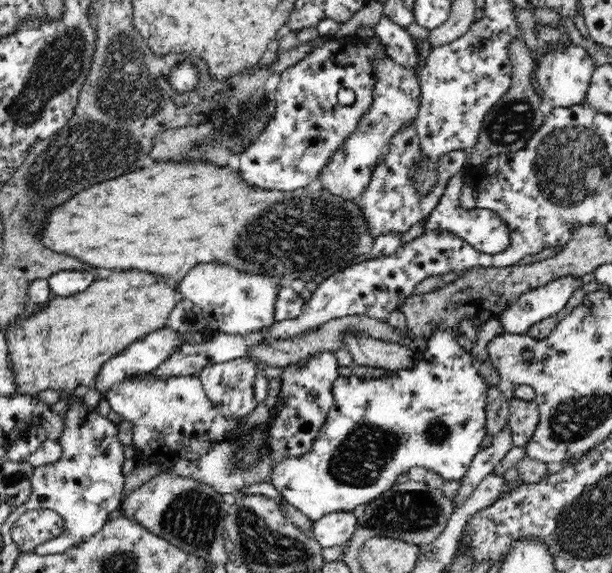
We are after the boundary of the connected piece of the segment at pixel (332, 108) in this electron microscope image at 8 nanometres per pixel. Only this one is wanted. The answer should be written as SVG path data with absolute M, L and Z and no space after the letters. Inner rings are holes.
M357 36L347 37L335 44L335 39L325 41L316 49L313 49L300 63L287 68L281 74L281 80L274 93L275 109L273 120L265 127L252 145L249 145L239 155L239 167L237 173L249 187L263 190L280 190L283 192L305 188L312 180L317 179L317 174L333 152L345 142L345 138L357 128L359 118L369 110L371 106L371 94L375 84L374 70L372 70L373 58L384 54L384 48L377 36L373 38L361 38ZM341 88L349 88L355 93L355 100L350 105L340 105L337 93Z

